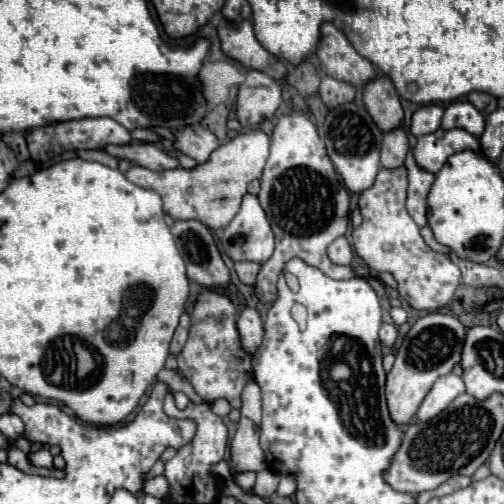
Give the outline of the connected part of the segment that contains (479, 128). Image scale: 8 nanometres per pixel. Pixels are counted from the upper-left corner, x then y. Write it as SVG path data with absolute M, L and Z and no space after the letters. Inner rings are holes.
M454 101L446 107L442 129L466 129L468 133L480 137L484 133L484 117L470 101Z

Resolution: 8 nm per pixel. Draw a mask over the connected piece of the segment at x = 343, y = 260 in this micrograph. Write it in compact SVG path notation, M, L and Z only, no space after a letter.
M338 237L328 247L328 257L334 265L350 265L352 261L352 247L346 241L346 237Z

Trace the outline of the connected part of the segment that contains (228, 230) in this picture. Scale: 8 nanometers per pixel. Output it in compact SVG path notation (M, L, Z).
M244 195L238 215L222 231L222 249L232 261L264 263L274 251L274 235L258 197Z

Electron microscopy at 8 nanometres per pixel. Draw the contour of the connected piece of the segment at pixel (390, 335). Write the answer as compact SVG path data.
M384 323L380 327L380 341L386 345L386 347L392 347L398 339L398 329L394 323Z

